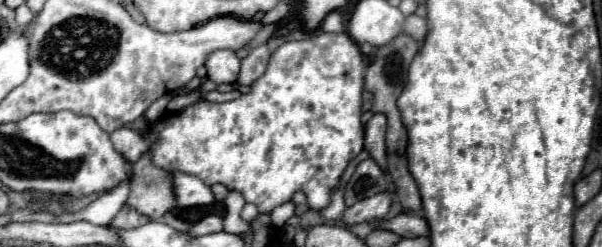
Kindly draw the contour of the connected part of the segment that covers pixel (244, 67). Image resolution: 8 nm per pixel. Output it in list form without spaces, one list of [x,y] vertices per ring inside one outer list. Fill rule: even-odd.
[[[261,44],[261,46],[249,50],[249,56],[241,60],[241,74],[239,74],[237,84],[253,84],[267,70],[267,62],[269,62],[267,44]]]

